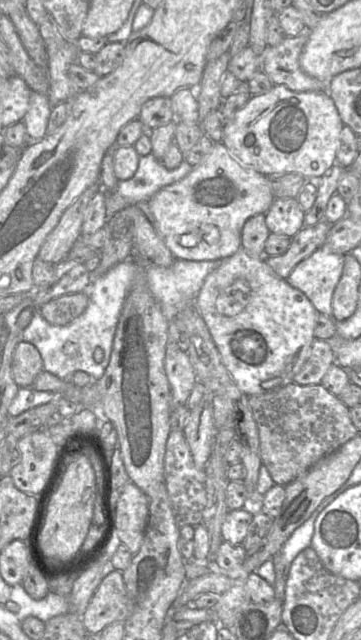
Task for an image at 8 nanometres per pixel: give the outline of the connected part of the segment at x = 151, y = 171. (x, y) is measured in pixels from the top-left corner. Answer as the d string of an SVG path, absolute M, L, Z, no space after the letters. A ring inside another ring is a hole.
M152 153L140 156L134 176L119 180L114 190L105 191L107 220L124 208L148 202L159 190L181 180L192 169L185 160L176 169L169 170Z

